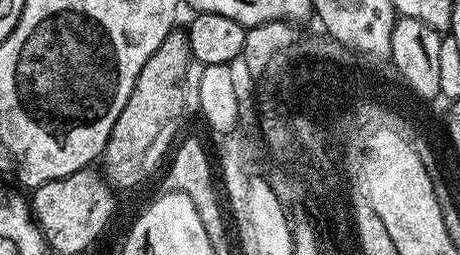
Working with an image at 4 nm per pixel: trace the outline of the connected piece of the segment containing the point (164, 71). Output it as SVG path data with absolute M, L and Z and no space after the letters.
M181 28L170 31L156 50L156 54L152 54L152 58L148 58L148 62L144 62L144 70L140 70L140 74L132 86L132 94L128 98L120 118L116 118L116 126L112 126L112 134L108 134L108 142L100 157L100 171L106 177L107 184L115 190L134 188L137 184L152 179L154 171L158 167L160 167L159 169L163 167L164 161L175 143L174 135L177 134L178 127L182 124L182 111L186 108L186 71L189 70L190 64L192 65L190 43L187 42L186 33L187 31Z

